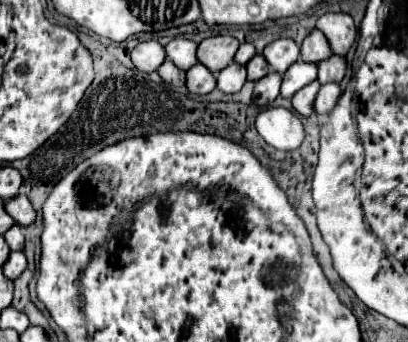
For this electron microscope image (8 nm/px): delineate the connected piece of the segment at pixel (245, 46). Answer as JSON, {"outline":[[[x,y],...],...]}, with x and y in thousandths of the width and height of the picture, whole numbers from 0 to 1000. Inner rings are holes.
{"outline":[[[593,126],[588,132],[588,143],[578,149],[578,167],[574,167],[574,178],[578,184],[593,184],[593,190],[603,190],[618,167],[627,161],[627,143],[623,143],[623,132],[618,126]]]}

